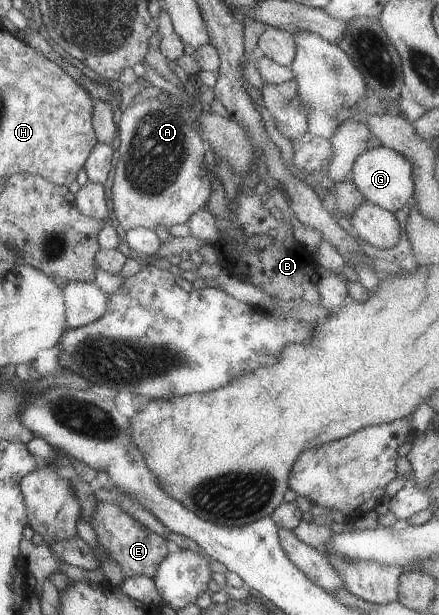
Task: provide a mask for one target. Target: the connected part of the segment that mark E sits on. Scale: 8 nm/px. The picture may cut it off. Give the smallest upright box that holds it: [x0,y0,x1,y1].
[90,501,169,579]

